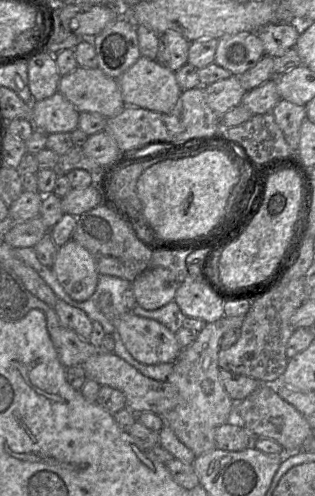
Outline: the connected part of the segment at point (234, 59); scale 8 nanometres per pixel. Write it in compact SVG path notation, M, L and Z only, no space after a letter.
M241 32L218 40L214 63L240 76L266 55L256 32Z

